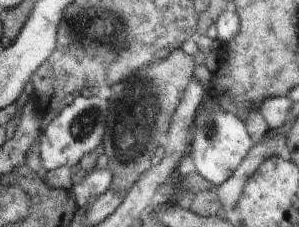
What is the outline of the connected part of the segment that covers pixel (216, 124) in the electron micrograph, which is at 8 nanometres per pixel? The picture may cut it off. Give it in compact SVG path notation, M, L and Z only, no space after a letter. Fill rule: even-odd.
M207 97L198 106L198 111L194 116L192 127L190 128L191 141L190 152L187 154L194 162L196 172L208 180L210 184L217 187L219 184L226 182L227 178L246 158L246 154L250 152L250 148L254 146L246 124L240 118L236 118L234 114L226 112L226 110L204 110L204 106L214 106L214 100L208 100Z

